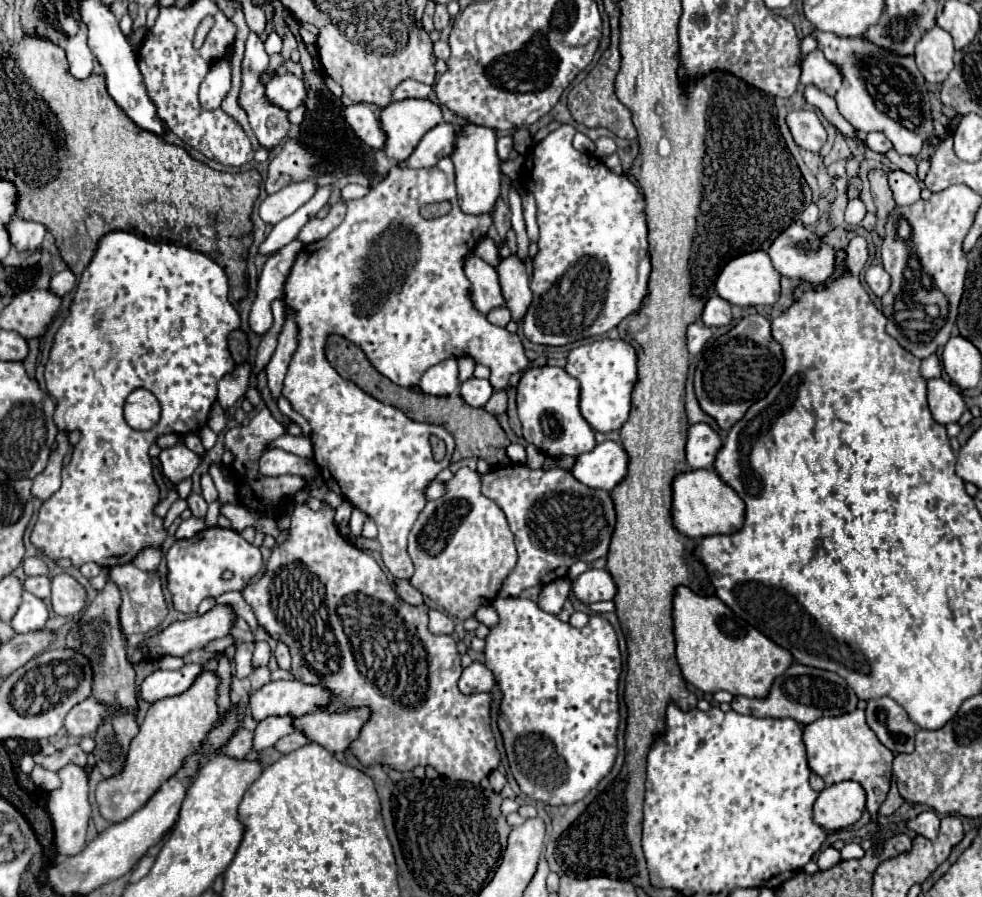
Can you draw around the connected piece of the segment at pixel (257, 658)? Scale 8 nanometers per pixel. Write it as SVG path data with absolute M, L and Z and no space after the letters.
M256 642L256 650L254 650L254 658L252 658L254 668L266 666L268 658L270 658L270 646L268 646L268 642Z

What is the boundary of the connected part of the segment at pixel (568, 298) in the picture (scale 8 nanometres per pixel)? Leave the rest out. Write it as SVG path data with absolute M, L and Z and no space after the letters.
M562 124L550 132L530 152L530 182L536 198L536 220L540 228L536 270L536 308L524 316L524 334L534 344L564 346L582 338L606 334L626 316L634 314L648 292L650 256L646 240L644 198L634 182L624 174L608 170L594 154L580 152L572 146L576 128Z

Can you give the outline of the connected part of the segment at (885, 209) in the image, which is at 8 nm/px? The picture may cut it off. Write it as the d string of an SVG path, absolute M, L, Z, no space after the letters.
M882 170L870 172L870 190L872 190L872 196L874 196L876 210L878 210L876 232L878 232L878 236L884 238L884 234L886 234L886 232L884 232L886 220L888 220L890 212L896 208L896 202L894 202L894 198L892 198L892 190L890 190L886 172L882 172Z

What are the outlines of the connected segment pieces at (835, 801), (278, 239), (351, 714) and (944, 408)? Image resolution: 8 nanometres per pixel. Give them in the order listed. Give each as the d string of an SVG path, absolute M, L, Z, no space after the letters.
M844 780L824 788L814 804L814 822L824 830L834 832L854 824L866 808L866 790L854 782Z
M320 186L316 190L316 194L304 206L300 206L292 216L288 216L282 222L278 222L274 226L274 230L268 234L268 238L262 242L260 254L270 256L276 250L280 250L280 246L286 246L288 242L292 242L298 236L300 228L308 222L308 218L312 218L330 200L332 192L334 192L332 186Z
M348 708L344 712L316 710L300 718L300 732L330 752L346 752L360 736L370 714L370 708Z
M946 378L928 380L928 406L934 420L940 424L958 422L966 410L960 390Z

